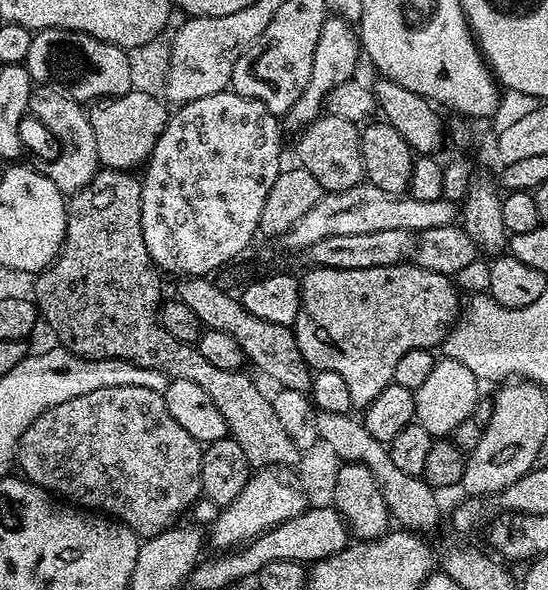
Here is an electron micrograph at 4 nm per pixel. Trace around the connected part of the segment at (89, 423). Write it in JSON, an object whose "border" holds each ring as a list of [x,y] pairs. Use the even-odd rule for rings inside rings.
{"border":[[[120,386],[108,387],[98,390],[92,394],[78,395],[76,398],[65,400],[59,406],[50,407],[40,414],[24,430],[24,434],[18,439],[18,451],[16,453],[16,464],[20,469],[21,475],[30,480],[36,486],[40,486],[51,494],[57,494],[63,501],[75,506],[81,506],[87,510],[93,510],[99,514],[105,514],[123,524],[128,525],[132,531],[138,533],[139,537],[145,538],[160,534],[165,528],[171,527],[174,520],[182,511],[188,509],[197,499],[202,496],[202,483],[200,482],[200,466],[202,465],[202,449],[198,440],[192,438],[186,430],[177,425],[176,420],[168,411],[168,406],[163,400],[162,393],[149,390],[147,387]]]}

